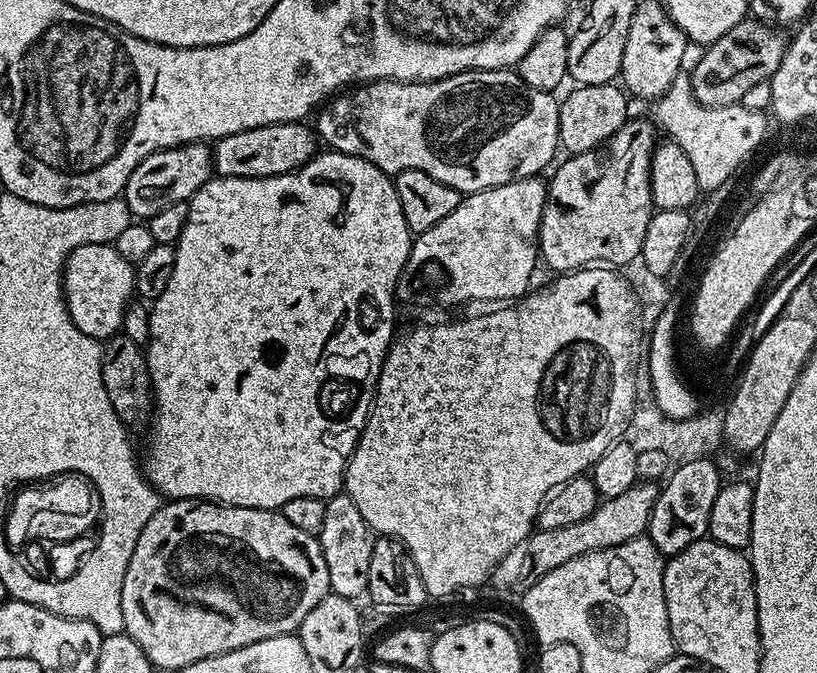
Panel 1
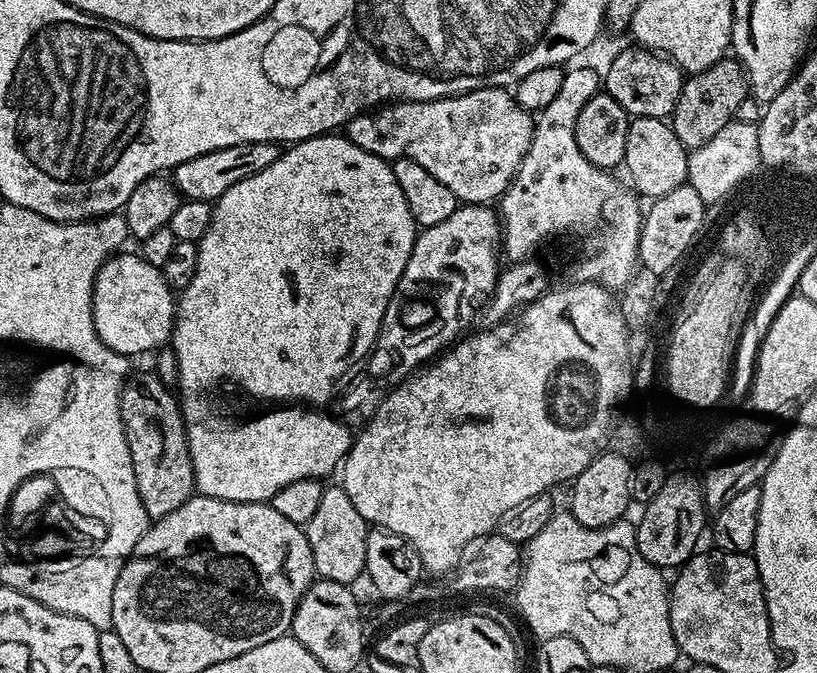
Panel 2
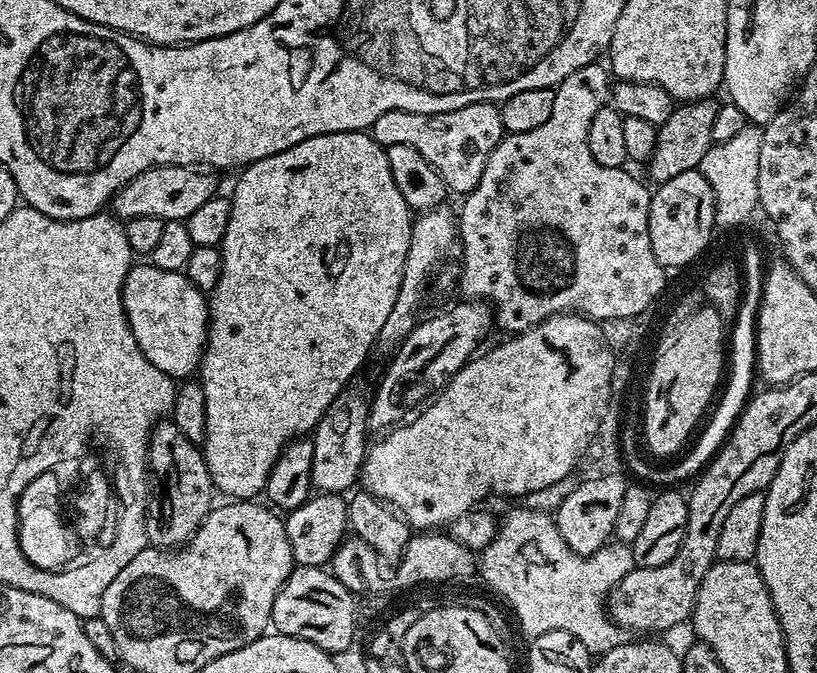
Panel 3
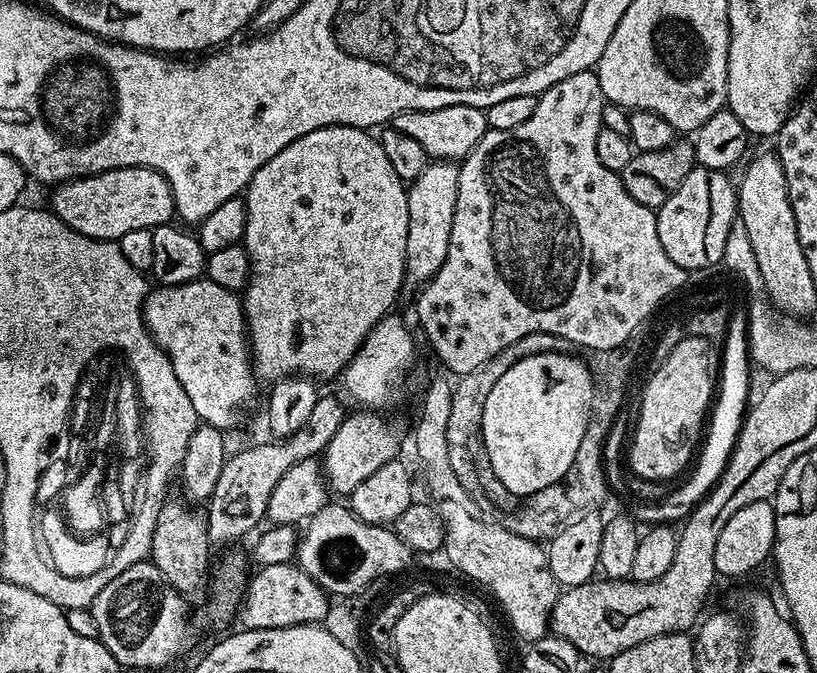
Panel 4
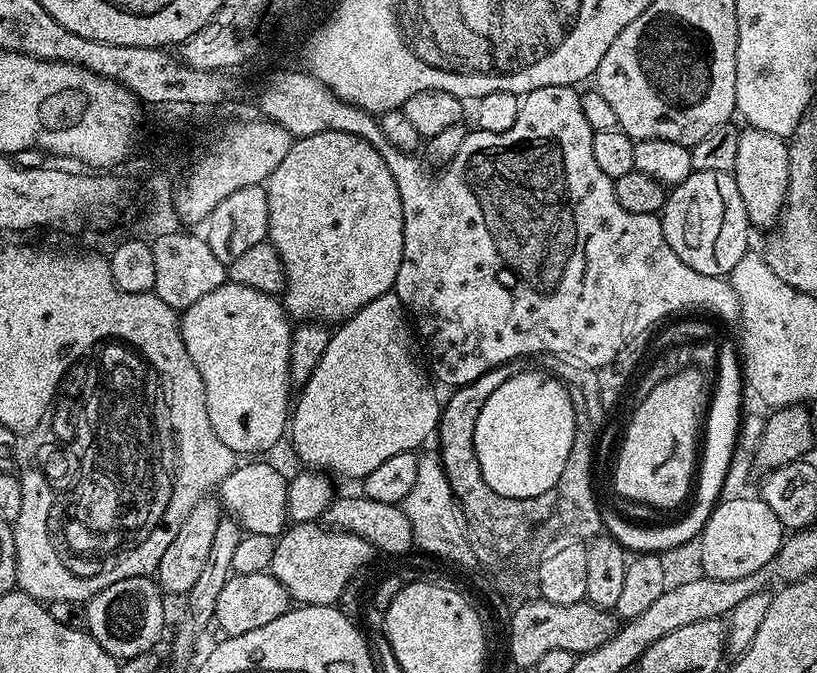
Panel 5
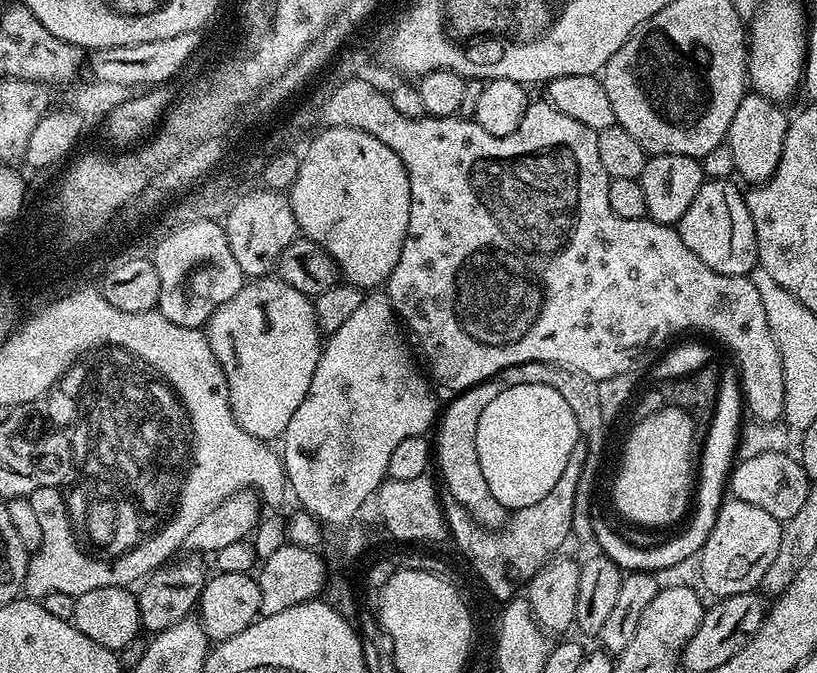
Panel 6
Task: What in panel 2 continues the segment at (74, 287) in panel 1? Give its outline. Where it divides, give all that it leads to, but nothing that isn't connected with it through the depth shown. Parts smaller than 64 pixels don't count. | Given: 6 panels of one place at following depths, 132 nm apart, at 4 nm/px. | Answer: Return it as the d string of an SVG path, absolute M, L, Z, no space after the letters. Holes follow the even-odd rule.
M128 250L111 256L98 270L94 278L92 291L92 313L94 314L94 330L110 350L129 358L135 358L139 352L155 353L165 347L172 338L172 324L176 320L177 297L173 289L168 287L161 269L150 266L139 254L131 256Z

